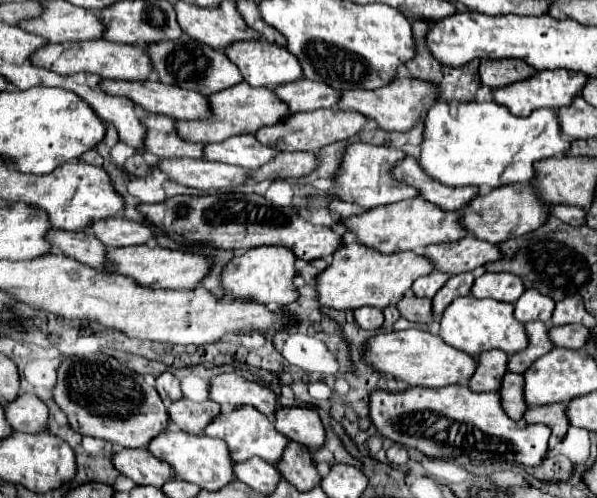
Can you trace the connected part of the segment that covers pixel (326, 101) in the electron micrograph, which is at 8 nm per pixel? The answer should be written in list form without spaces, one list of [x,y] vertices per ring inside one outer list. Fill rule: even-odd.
[[[297,79],[293,83],[285,83],[281,87],[275,87],[273,93],[279,99],[285,99],[285,103],[289,103],[291,113],[327,109],[337,105],[339,99],[339,91],[327,87],[325,83],[317,83],[309,79]]]

